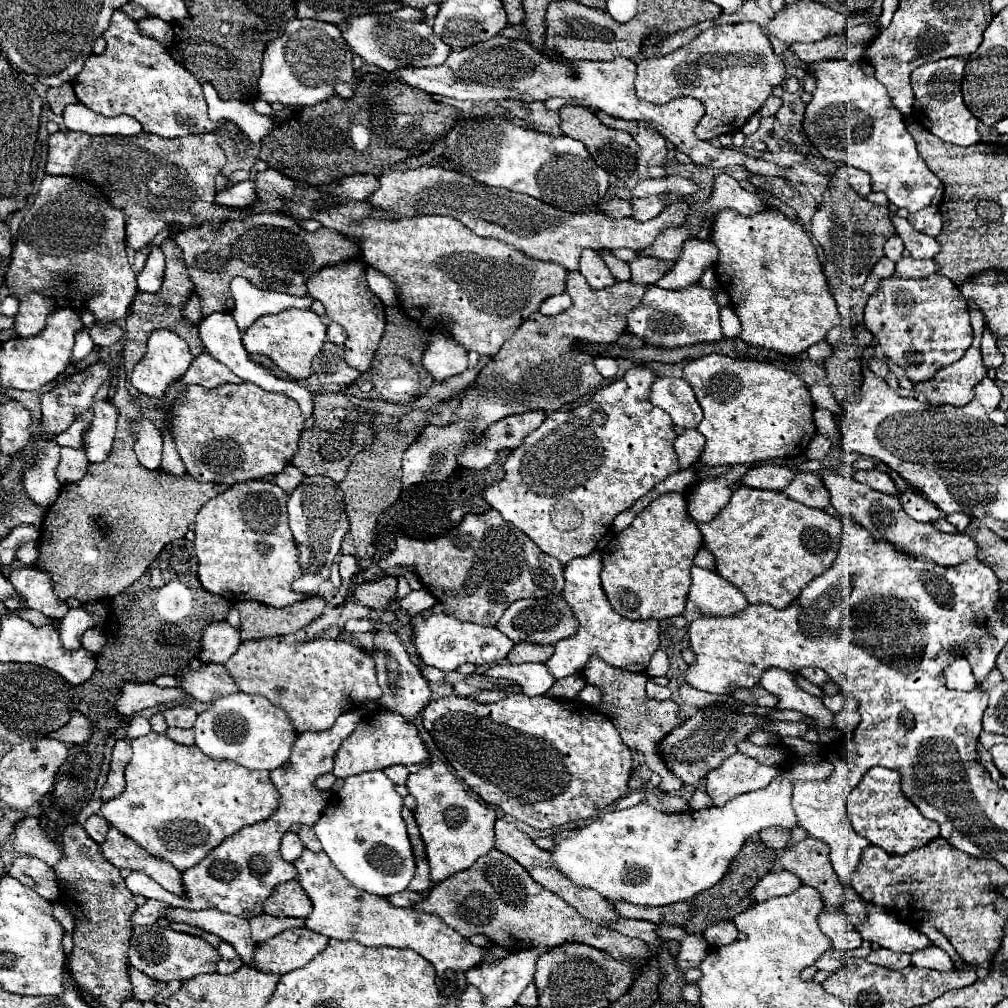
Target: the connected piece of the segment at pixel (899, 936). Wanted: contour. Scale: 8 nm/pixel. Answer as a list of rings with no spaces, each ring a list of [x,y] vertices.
[[[879,906],[867,908],[867,917],[857,925],[857,932],[864,941],[877,942],[881,948],[907,954],[931,946],[931,940],[927,936],[897,920],[894,914]]]

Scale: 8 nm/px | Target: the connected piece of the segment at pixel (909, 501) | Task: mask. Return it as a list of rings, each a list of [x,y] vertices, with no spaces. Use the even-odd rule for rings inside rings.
[[[899,478],[895,482],[901,492],[903,492],[903,498],[901,498],[901,504],[903,504],[903,510],[917,522],[937,522],[941,518],[945,518],[945,512],[935,508],[935,504],[929,504],[927,500],[919,498],[919,496],[911,496],[911,488],[905,484],[903,478]]]

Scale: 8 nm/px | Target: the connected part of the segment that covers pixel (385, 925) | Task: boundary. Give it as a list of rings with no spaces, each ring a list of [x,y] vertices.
[[[305,848],[293,864],[299,872],[299,884],[305,888],[313,902],[313,912],[305,918],[307,928],[313,932],[337,940],[357,940],[363,946],[411,948],[435,966],[436,975],[441,982],[446,979],[447,970],[465,974],[469,968],[477,966],[485,954],[485,948],[473,946],[467,938],[443,924],[439,916],[417,914],[411,908],[393,908],[387,898],[353,888],[347,878],[331,864],[325,852],[315,854]]]

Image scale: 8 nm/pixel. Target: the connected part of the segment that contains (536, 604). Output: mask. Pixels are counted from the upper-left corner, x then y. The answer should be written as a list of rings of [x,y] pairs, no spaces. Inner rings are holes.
[[[559,596],[555,598],[525,598],[513,602],[507,612],[497,622],[497,628],[509,636],[515,644],[533,642],[533,644],[557,644],[563,638],[569,638],[577,630],[577,620],[567,602]]]

